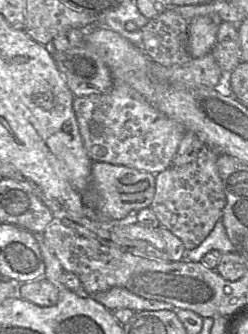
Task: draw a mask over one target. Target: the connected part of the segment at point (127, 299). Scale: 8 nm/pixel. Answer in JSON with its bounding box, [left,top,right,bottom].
[72,287,175,312]

